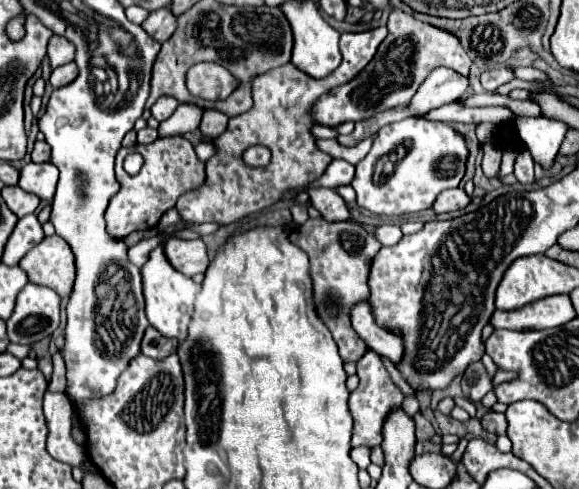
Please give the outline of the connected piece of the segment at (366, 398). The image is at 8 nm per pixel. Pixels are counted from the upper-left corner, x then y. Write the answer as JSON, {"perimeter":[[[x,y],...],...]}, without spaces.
{"perimeter":[[[369,350],[359,362],[357,362],[357,376],[359,386],[349,396],[349,412],[353,416],[353,438],[351,446],[379,446],[381,444],[381,428],[387,418],[387,414],[401,406],[403,392],[393,384],[387,368],[381,362],[381,356],[373,350]]]}

